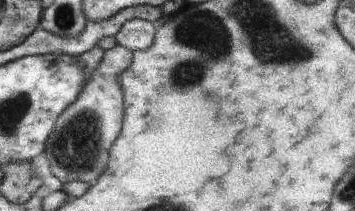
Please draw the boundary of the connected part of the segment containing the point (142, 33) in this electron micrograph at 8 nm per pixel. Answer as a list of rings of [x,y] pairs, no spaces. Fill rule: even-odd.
[[[142,19],[125,22],[115,34],[117,44],[131,51],[143,51],[150,48],[157,29],[155,23]]]

